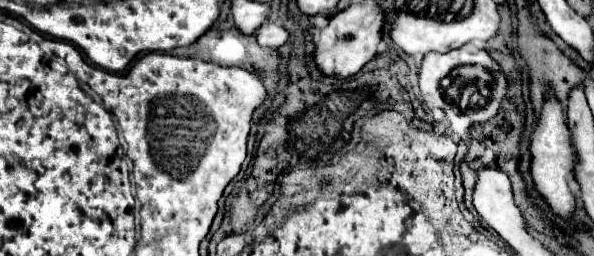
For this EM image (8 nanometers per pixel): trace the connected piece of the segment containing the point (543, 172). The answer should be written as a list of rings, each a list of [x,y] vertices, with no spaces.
[[[547,99],[543,111],[541,111],[541,119],[535,127],[533,139],[531,139],[531,177],[535,181],[535,187],[539,191],[539,195],[549,203],[549,207],[561,215],[567,217],[575,211],[575,195],[571,193],[569,185],[567,185],[567,177],[573,175],[573,167],[577,163],[575,151],[573,151],[573,143],[571,143],[571,133],[567,127],[567,115],[561,107],[561,103],[557,103],[557,99]]]

